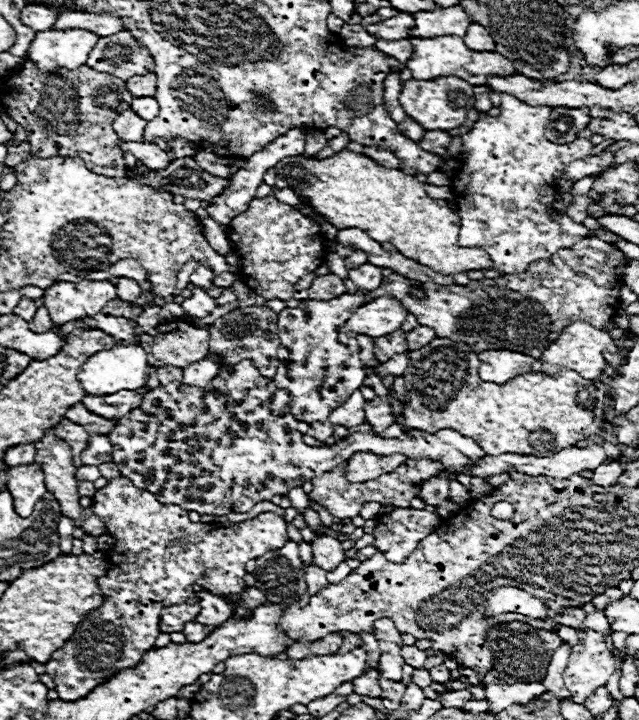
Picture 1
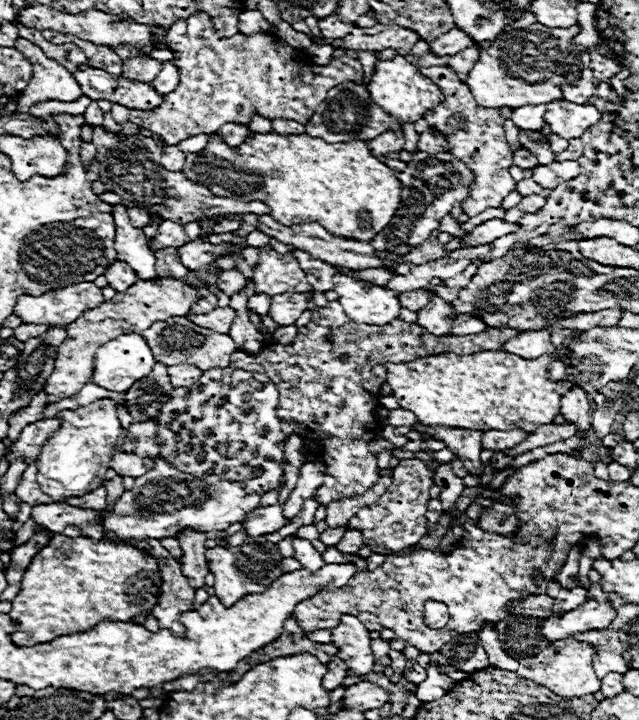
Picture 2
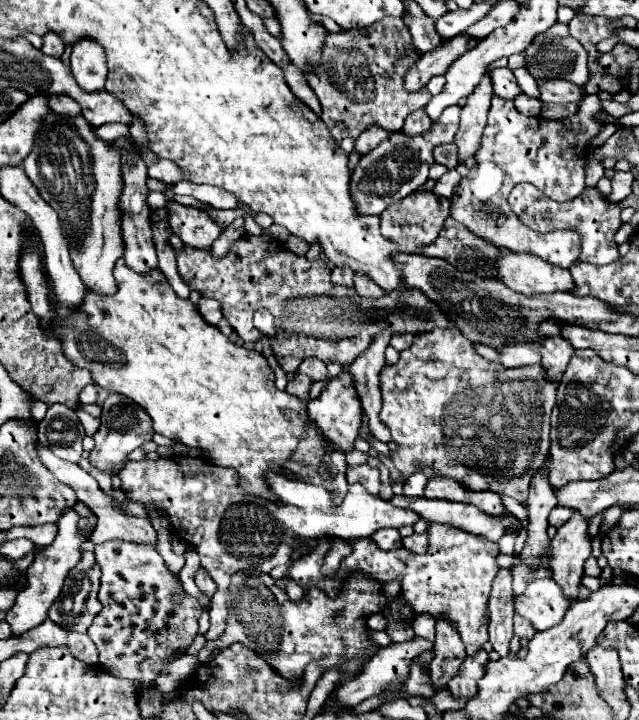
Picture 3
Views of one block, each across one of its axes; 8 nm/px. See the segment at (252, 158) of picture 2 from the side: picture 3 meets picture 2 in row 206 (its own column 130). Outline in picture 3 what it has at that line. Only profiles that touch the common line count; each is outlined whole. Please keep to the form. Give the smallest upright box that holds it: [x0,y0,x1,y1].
[20,236,348,504]

